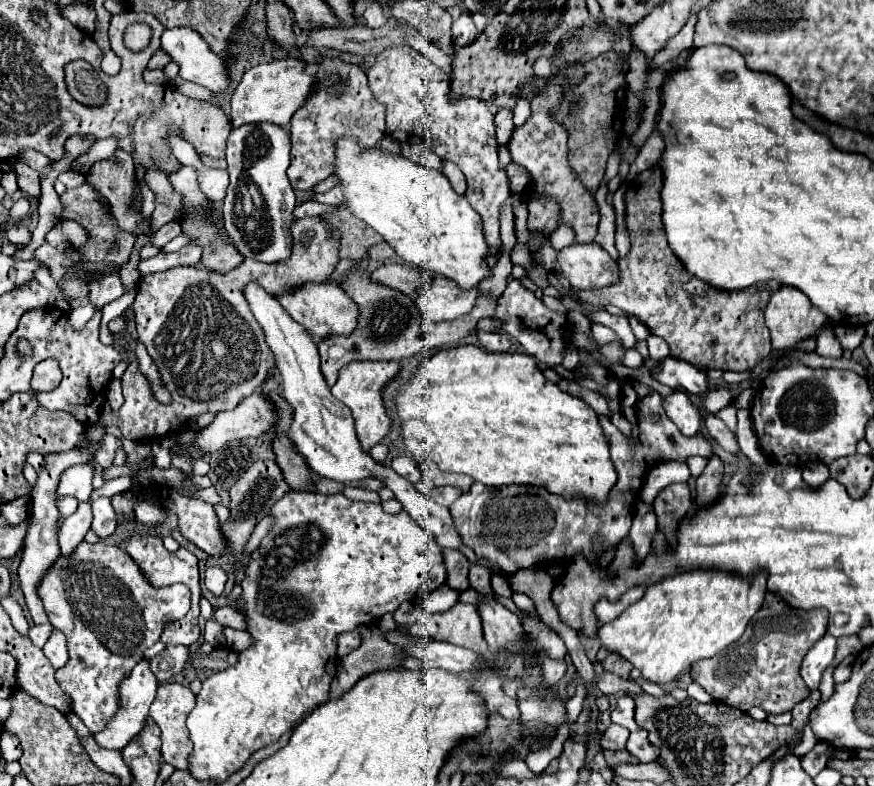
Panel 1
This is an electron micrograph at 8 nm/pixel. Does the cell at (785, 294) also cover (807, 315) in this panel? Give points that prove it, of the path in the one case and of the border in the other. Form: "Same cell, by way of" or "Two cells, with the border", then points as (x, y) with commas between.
Same cell, by way of (800, 303)

